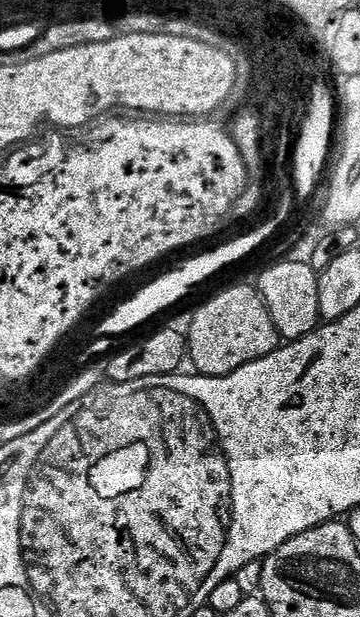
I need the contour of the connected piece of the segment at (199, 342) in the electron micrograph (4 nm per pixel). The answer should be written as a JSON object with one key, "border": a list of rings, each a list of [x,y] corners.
{"border":[[[254,286],[227,287],[208,303],[201,304],[191,319],[191,331],[188,330],[186,336],[190,366],[195,366],[192,368],[200,375],[228,375],[273,353],[281,345],[279,330],[273,325],[273,317],[269,317],[269,309]]]}

